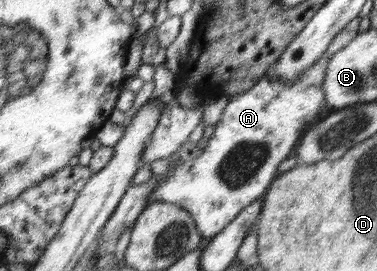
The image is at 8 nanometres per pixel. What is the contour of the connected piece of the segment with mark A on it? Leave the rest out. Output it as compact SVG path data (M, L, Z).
M360 17L352 19L322 57L292 83L280 83L278 79L264 76L247 92L229 98L211 139L196 159L188 159L176 166L168 158L153 161L150 164L153 176L161 175L161 181L148 198L147 205L166 202L188 210L205 244L240 211L262 198L278 175L278 165L290 157L298 140L325 106L322 84L328 60L358 36L360 24Z

